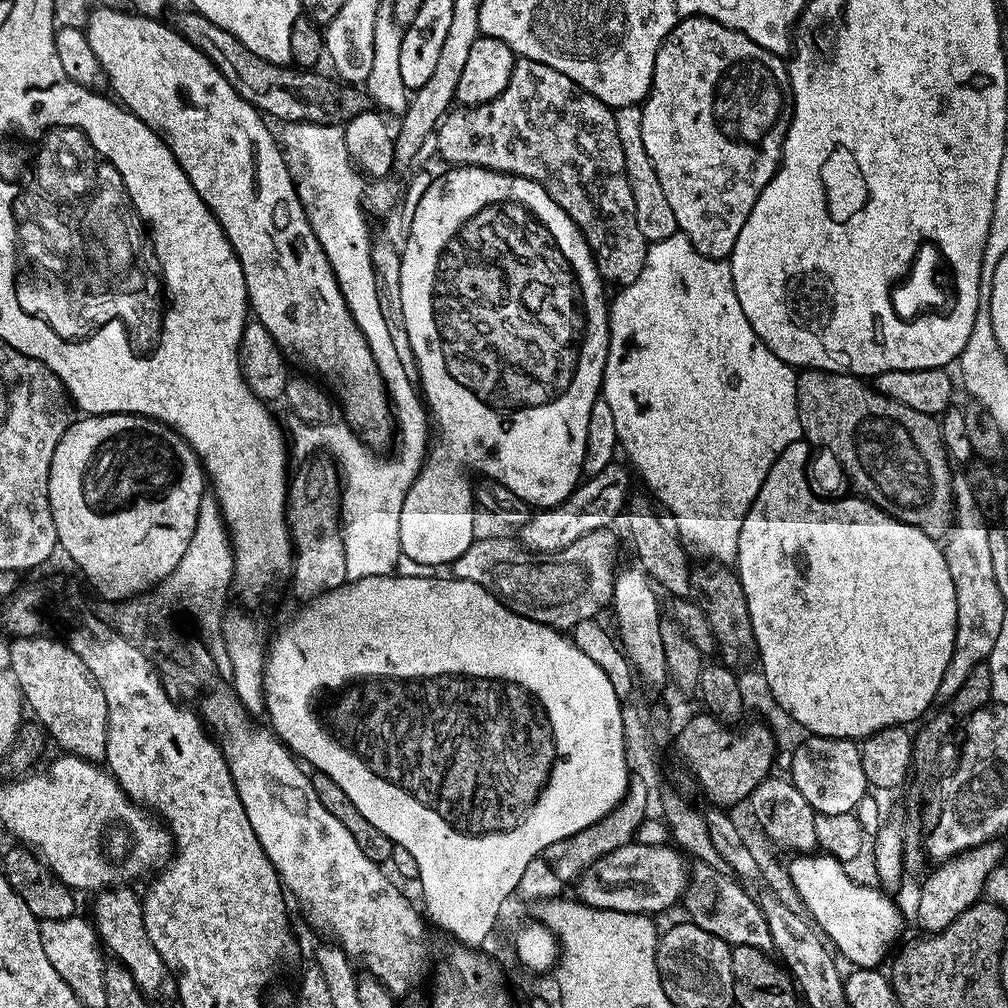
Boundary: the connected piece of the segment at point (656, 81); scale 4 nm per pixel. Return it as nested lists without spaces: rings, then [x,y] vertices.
[[[692,16],[689,20],[683,20],[678,27],[660,43],[660,49],[654,62],[652,71],[652,88],[648,91],[646,99],[641,107],[642,114],[642,142],[646,146],[646,154],[650,156],[650,162],[658,174],[658,182],[662,182],[662,190],[666,194],[666,202],[670,202],[670,210],[674,210],[676,227],[691,242],[694,250],[711,260],[728,260],[734,250],[734,242],[746,222],[746,218],[752,213],[754,202],[762,194],[762,190],[772,180],[772,175],[780,166],[780,157],[784,151],[784,136],[788,133],[789,120],[742,120],[756,108],[774,108],[790,102],[776,102],[772,90],[756,90],[760,86],[762,74],[786,74],[786,64],[779,56],[770,58],[764,66],[760,66],[754,58],[754,42],[746,38],[741,32],[735,32],[716,20],[708,20],[705,16]]]

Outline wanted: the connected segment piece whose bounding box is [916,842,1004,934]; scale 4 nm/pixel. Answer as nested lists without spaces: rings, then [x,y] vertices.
[[[989,842],[962,852],[951,860],[945,860],[928,876],[920,901],[916,904],[916,916],[925,933],[941,932],[958,914],[962,914],[971,904],[977,903],[984,892],[984,884],[992,876],[993,870],[1001,867],[1004,848],[1000,842]]]

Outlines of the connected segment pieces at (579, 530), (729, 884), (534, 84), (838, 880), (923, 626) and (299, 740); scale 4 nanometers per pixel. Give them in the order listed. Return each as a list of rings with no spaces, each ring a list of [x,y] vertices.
[[[619,462],[610,463],[597,476],[587,477],[572,493],[570,504],[576,507],[576,516],[556,516],[560,514],[555,508],[537,511],[530,521],[518,528],[519,543],[537,554],[561,552],[574,542],[578,542],[578,538],[590,534],[591,531],[607,529],[610,522],[604,516],[623,513],[629,496],[627,470]]]
[[[695,863],[691,867],[690,881],[682,897],[682,908],[685,908],[691,923],[722,938],[731,947],[748,945],[771,951],[774,945],[769,934],[768,920],[759,901],[755,897],[752,899],[742,887],[731,875],[723,874],[708,864]]]
[[[517,59],[506,90],[485,104],[449,111],[435,130],[435,142],[445,165],[488,168],[491,172],[521,176],[541,184],[584,235],[601,277],[608,278],[612,272],[621,285],[636,281],[644,265],[646,241],[638,230],[638,222],[634,222],[634,194],[630,194],[630,182],[626,178],[626,162],[622,142],[618,142],[613,109],[566,78],[566,74],[558,74],[558,70],[542,62]]]
[[[796,854],[791,859],[793,860],[787,861],[786,867],[795,895],[804,903],[803,911],[823,933],[827,943],[837,953],[840,951],[852,966],[879,969],[880,963],[889,959],[893,951],[892,943],[899,938],[900,931],[904,928],[904,916],[896,909],[895,902],[890,897],[883,896],[888,894],[879,887],[856,882],[853,873],[847,872],[843,863],[833,856]]]
[[[804,438],[786,446],[786,450],[782,450],[782,454],[776,457],[774,466],[766,474],[761,489],[744,516],[738,534],[734,571],[740,577],[742,590],[746,594],[746,606],[756,639],[758,661],[760,660],[758,664],[770,684],[774,698],[793,716],[796,723],[805,727],[808,734],[860,742],[883,728],[908,726],[911,725],[911,720],[919,721],[929,711],[927,708],[931,706],[932,700],[937,699],[938,686],[942,686],[942,674],[946,674],[946,666],[950,666],[956,641],[954,578],[950,578],[950,566],[943,547],[921,528],[903,524],[901,520],[887,516],[872,501],[856,494],[848,499],[848,503],[834,507],[811,499],[810,490],[806,486],[806,465],[809,459],[810,444]]]
[[[399,574],[381,576],[379,580],[362,578],[361,580],[353,580],[345,584],[343,588],[319,597],[313,603],[316,604],[313,608],[306,609],[277,640],[275,637],[271,641],[268,651],[268,664],[264,667],[264,712],[266,717],[268,716],[269,722],[267,721],[267,723],[270,725],[271,731],[287,746],[288,751],[293,756],[299,758],[305,765],[313,764],[311,767],[317,772],[330,774],[330,778],[334,778],[334,782],[338,782],[338,786],[342,786],[346,798],[350,798],[350,802],[354,802],[354,806],[358,806],[358,810],[362,810],[362,818],[366,818],[366,822],[378,826],[378,830],[382,830],[382,834],[386,834],[386,838],[390,838],[393,844],[410,850],[411,856],[418,862],[418,870],[420,871],[418,886],[424,891],[422,908],[427,919],[431,923],[433,920],[442,931],[457,936],[460,939],[457,941],[461,945],[480,946],[480,943],[491,934],[492,927],[495,926],[496,919],[499,918],[500,911],[503,910],[504,903],[508,900],[508,895],[511,894],[512,896],[517,891],[519,879],[522,878],[527,863],[543,854],[546,848],[554,842],[578,834],[579,831],[610,814],[619,806],[624,795],[627,794],[630,771],[627,766],[626,742],[623,741],[623,703],[622,697],[615,693],[613,683],[606,676],[605,670],[602,670],[602,667],[598,666],[597,662],[594,662],[593,658],[584,653],[582,648],[579,648],[575,641],[565,635],[563,631],[549,625],[539,624],[538,621],[534,621],[528,616],[513,612],[503,600],[493,596],[492,593],[487,592],[485,588],[474,582],[448,578],[445,584],[432,584],[435,578],[436,576],[410,578]]]

